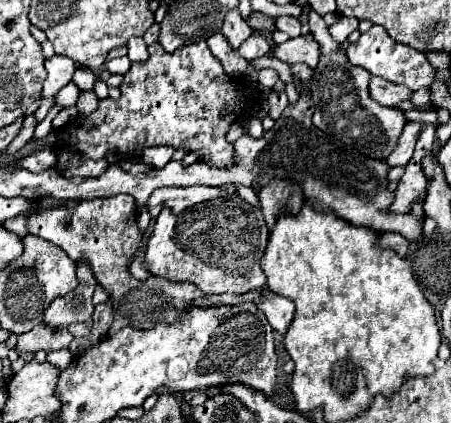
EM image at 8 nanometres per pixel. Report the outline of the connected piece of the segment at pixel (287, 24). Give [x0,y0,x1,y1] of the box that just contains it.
[275,17,301,37]

